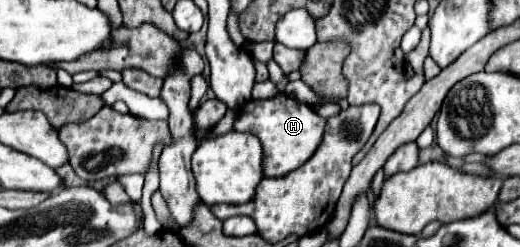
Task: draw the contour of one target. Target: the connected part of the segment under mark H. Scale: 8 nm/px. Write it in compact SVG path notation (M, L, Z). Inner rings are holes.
M280 93L274 99L248 101L234 121L234 131L248 131L260 139L264 153L264 177L282 177L312 157L312 151L316 151L320 135L324 133L324 119L318 117L306 103Z

